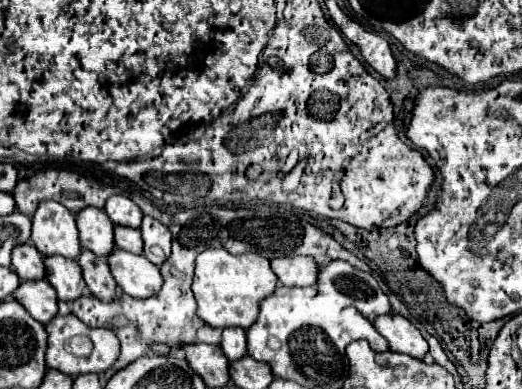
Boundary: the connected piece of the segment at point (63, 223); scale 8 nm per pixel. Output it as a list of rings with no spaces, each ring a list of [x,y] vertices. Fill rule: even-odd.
[[[58,202],[38,204],[38,212],[32,216],[30,240],[44,256],[64,256],[78,260],[82,252],[76,218]]]

